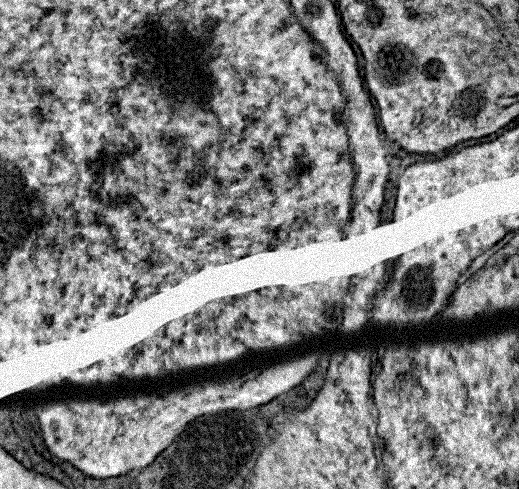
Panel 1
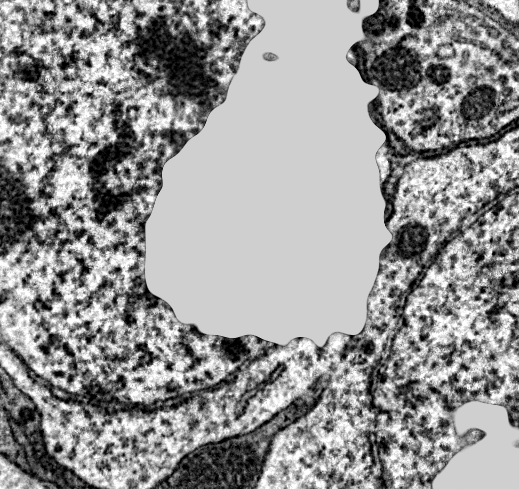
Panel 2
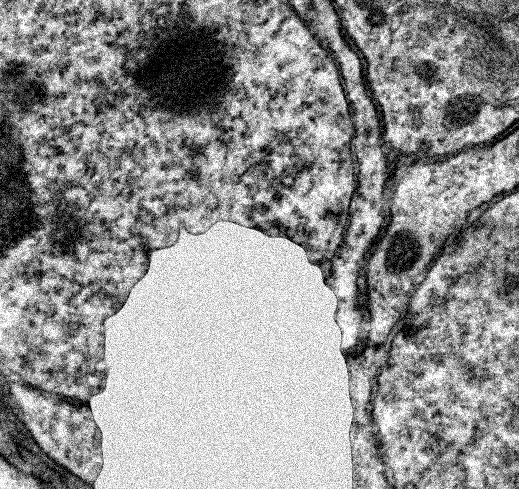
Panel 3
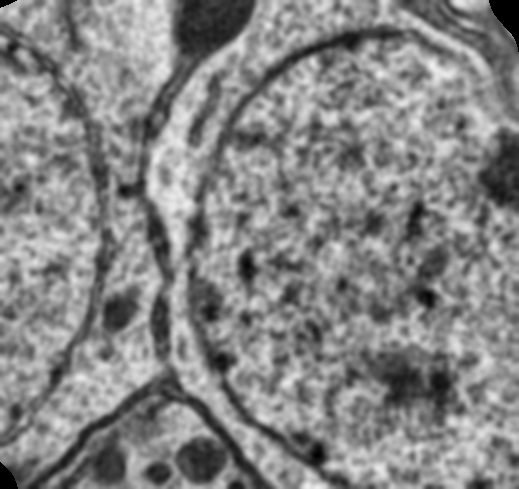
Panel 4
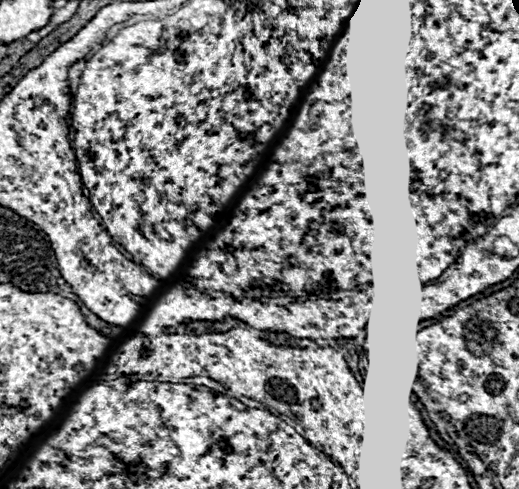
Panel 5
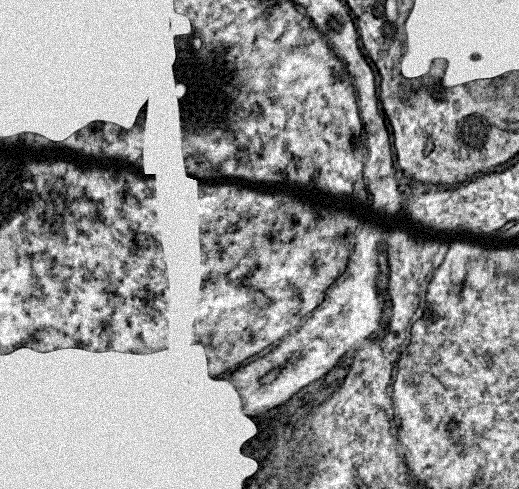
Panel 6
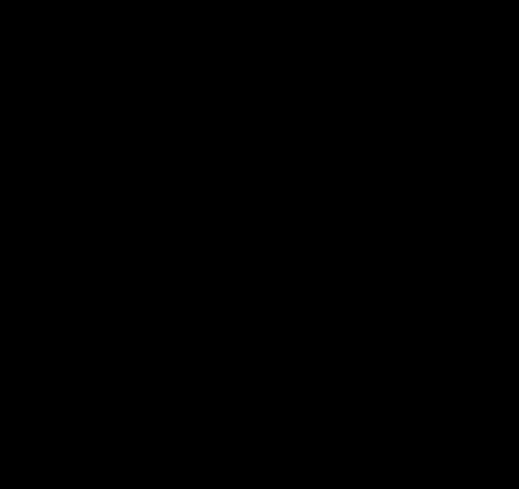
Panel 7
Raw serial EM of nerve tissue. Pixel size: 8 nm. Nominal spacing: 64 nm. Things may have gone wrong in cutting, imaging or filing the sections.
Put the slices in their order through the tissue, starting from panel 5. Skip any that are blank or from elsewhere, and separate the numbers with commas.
5, 4, 2, 1, 6, 3

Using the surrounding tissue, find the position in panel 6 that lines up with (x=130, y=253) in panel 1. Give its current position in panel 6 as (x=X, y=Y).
(x=118, y=232)

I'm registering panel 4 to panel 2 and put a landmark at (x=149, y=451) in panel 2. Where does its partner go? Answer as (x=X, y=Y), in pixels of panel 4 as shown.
(x=281, y=11)

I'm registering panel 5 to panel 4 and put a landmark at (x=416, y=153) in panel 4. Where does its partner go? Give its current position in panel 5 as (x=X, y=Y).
(x=201, y=84)

